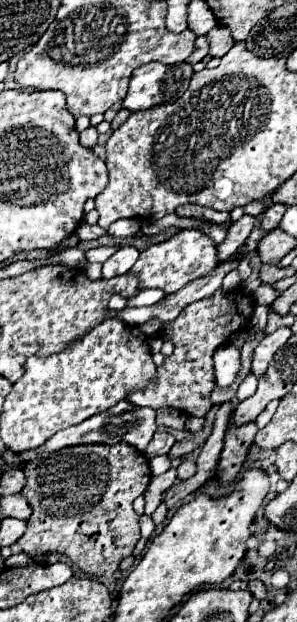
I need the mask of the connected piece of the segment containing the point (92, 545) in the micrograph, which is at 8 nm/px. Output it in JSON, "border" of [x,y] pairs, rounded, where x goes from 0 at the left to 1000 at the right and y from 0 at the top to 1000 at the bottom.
{"border":[[[418,711],[384,717],[276,714],[209,720],[182,730],[148,727],[128,736],[88,743],[74,749],[74,759],[88,765],[88,781],[67,794],[108,817],[108,826],[88,839],[88,855],[54,871],[74,887],[108,897],[155,887],[202,887],[222,891],[290,923],[370,929],[397,916],[404,904],[444,891],[458,871],[471,868],[465,826],[451,823],[444,807],[492,788],[505,775],[498,736],[458,720],[424,717]]]}

